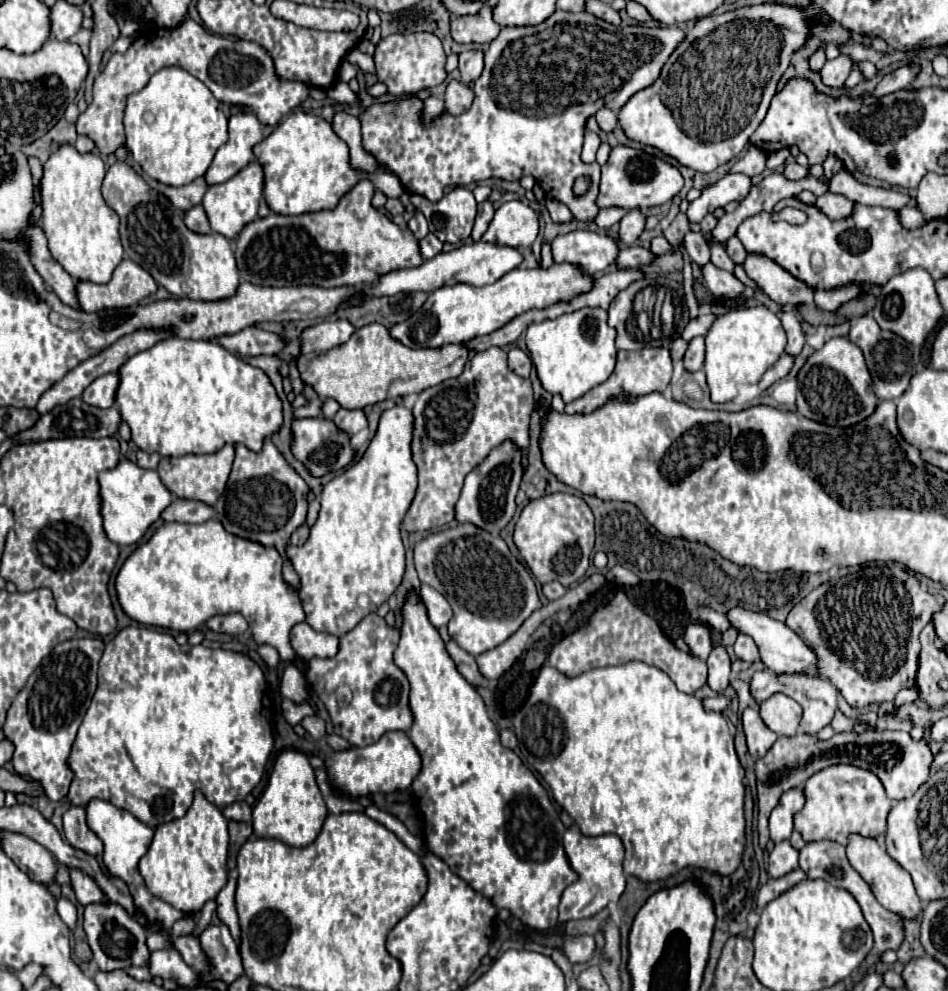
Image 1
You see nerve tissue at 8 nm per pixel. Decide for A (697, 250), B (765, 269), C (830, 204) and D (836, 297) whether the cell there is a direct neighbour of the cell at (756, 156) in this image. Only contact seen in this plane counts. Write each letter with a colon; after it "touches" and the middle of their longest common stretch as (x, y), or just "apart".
A: apart
B: apart
C: apart
D: apart

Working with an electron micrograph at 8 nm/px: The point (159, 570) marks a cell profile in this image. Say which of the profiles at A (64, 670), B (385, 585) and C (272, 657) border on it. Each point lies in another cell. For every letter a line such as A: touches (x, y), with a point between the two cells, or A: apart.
A: apart
B: touches (301, 605)
C: touches (272, 647)

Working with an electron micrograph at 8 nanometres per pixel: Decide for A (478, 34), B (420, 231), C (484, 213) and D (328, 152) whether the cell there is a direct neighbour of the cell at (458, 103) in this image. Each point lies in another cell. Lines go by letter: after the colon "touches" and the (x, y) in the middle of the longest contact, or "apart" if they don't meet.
A: apart
B: apart
C: apart
D: apart

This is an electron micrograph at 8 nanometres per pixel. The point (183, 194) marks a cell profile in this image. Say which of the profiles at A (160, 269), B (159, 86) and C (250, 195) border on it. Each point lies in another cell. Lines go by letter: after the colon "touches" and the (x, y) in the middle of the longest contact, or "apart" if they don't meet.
A: touches (158, 192)
B: touches (165, 183)
C: touches (204, 194)

